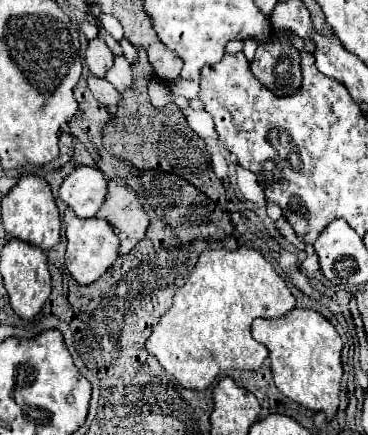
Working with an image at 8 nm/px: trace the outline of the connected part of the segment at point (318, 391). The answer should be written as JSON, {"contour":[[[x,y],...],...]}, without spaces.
{"contour":[[[293,309],[279,319],[255,319],[251,325],[253,339],[269,349],[271,373],[277,389],[295,403],[323,411],[333,419],[339,407],[341,391],[341,349],[343,341],[335,327],[317,311]]]}

